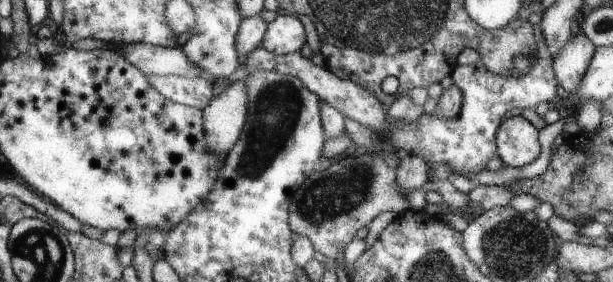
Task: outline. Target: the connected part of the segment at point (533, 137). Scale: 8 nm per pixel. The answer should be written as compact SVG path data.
M523 116L504 119L496 133L497 153L504 166L523 167L539 157L536 129Z

